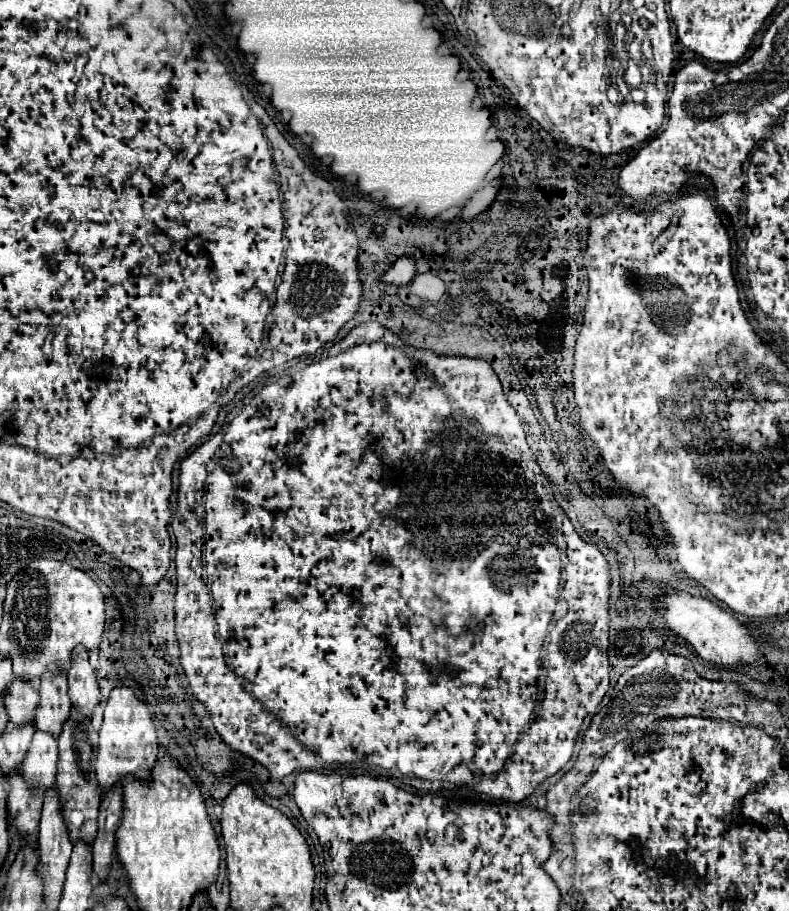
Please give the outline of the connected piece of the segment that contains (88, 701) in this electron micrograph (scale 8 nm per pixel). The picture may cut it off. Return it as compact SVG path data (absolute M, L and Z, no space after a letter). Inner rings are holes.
M75 646L75 658L71 658L71 670L67 670L67 676L69 676L69 698L73 706L77 706L85 716L91 716L93 706L101 700L101 696L95 670L83 646Z

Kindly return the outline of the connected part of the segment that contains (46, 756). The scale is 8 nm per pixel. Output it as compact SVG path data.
M43 730L35 732L31 748L21 766L21 774L23 774L23 778L27 778L27 782L39 784L43 792L47 790L47 786L51 786L55 782L57 740L51 734L47 734Z

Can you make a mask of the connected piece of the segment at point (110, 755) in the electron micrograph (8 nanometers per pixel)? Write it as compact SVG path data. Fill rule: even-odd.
M115 686L115 690L109 694L103 726L99 730L99 750L95 760L95 774L101 784L101 788L113 786L117 780L121 780L127 774L133 774L135 778L147 780L151 766L157 760L157 726L155 718L149 712L149 706L139 700L129 686Z

